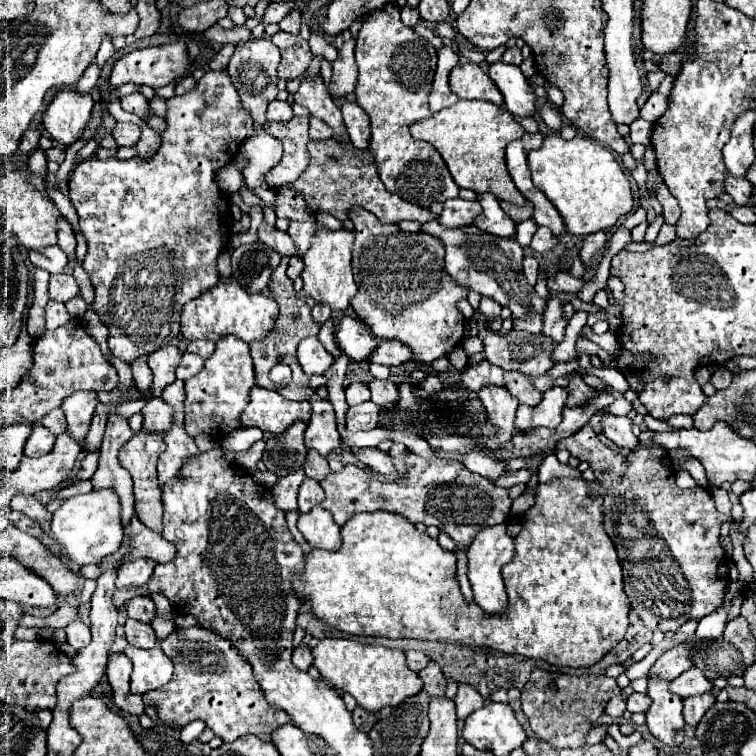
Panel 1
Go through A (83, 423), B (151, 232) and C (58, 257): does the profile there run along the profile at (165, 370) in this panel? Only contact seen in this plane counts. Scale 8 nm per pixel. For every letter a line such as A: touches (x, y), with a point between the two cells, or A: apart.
A: apart
B: touches (158, 348)
C: apart

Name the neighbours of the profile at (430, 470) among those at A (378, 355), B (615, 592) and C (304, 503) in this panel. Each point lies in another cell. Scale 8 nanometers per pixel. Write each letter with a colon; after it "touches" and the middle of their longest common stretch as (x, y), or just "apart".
A: apart
B: touches (377, 511)
C: touches (324, 493)

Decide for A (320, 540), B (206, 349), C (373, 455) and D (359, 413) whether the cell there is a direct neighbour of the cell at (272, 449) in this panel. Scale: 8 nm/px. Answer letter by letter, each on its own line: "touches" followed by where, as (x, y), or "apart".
A: apart
B: apart
C: apart
D: apart

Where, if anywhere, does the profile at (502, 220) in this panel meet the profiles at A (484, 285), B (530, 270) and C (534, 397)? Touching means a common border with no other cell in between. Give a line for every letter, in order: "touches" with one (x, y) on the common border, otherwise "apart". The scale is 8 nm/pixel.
A: touches (491, 233)
B: apart
C: apart

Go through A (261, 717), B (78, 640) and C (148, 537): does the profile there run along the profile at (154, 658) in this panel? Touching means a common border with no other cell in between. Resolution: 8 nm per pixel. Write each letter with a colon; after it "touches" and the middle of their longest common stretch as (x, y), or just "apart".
A: touches (172, 670)
B: apart
C: apart

